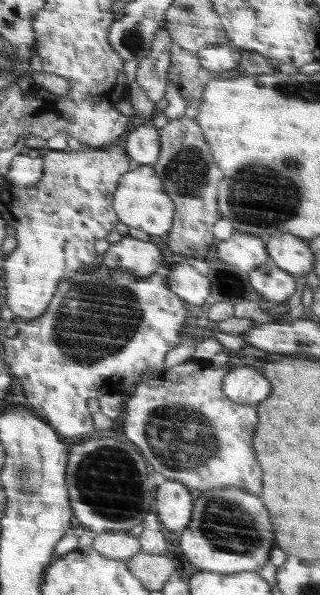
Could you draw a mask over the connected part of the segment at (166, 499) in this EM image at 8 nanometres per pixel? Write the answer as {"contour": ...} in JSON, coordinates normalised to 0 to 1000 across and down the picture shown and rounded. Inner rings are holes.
{"contour":[[[528,807],[497,824],[497,864],[522,891],[584,891],[603,877],[609,840],[572,810]]]}

